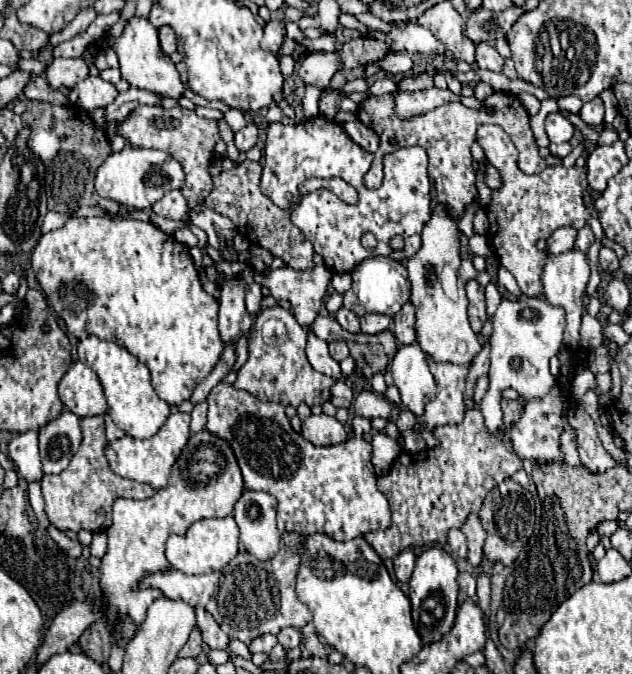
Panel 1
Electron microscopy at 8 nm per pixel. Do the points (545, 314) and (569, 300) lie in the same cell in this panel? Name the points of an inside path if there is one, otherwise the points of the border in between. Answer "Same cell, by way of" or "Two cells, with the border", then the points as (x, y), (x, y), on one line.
Two cells, with the border (543, 297), (549, 303), (551, 303), (552, 306), (562, 307), (564, 309), (564, 314), (566, 314), (566, 327), (563, 339), (564, 346)

